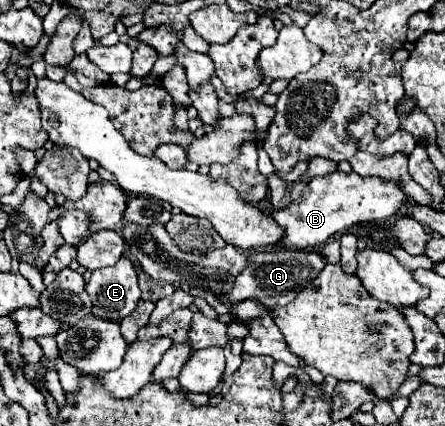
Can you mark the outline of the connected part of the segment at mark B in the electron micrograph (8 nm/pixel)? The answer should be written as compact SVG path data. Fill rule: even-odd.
M335 171L325 177L313 177L301 201L291 203L283 209L275 209L271 217L285 227L285 235L275 249L313 249L325 243L331 235L343 233L349 227L363 223L363 221L385 221L387 217L395 215L401 205L405 203L407 195L399 189L395 181L385 181L379 177L361 177L355 171L343 173Z

